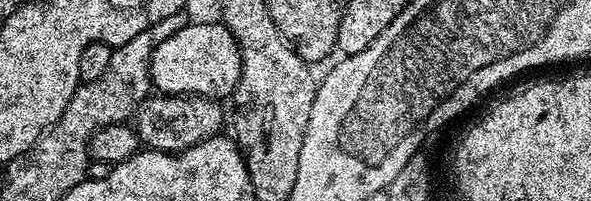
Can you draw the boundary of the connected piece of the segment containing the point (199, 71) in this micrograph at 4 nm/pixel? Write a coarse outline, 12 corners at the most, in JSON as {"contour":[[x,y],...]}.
{"contour":[[219,20],[158,43],[152,89],[227,98],[242,71]]}

